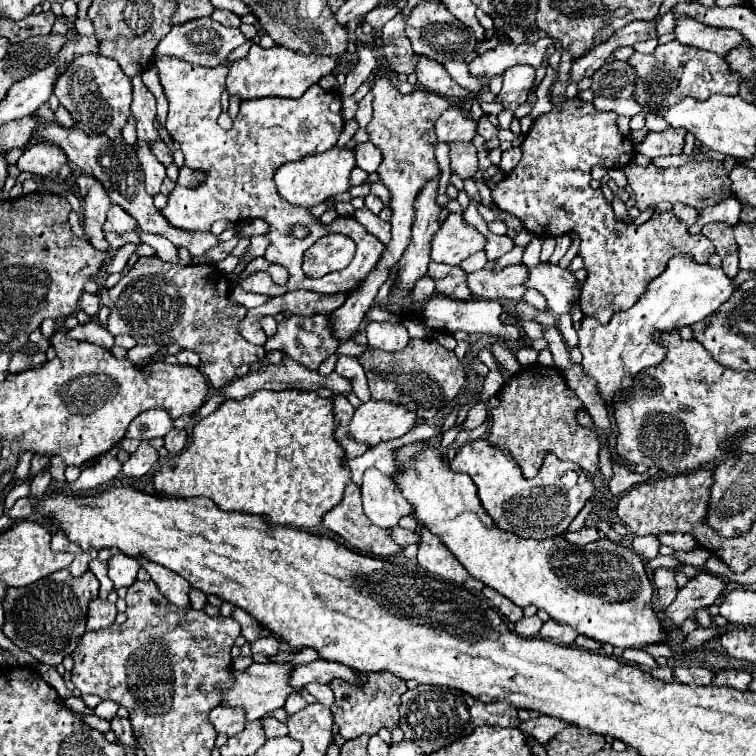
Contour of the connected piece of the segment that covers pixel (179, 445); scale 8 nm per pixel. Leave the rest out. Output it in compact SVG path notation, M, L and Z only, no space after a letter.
M187 428L171 430L169 434L163 436L163 442L165 442L165 448L169 454L179 454L187 444Z

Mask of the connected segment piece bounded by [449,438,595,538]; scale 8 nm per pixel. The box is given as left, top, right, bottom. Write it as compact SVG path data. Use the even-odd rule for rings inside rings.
M479 438L463 444L449 466L471 476L485 512L505 532L513 532L521 538L559 536L567 530L585 502L595 494L593 480L577 464L559 460L555 454L545 454L541 472L531 480L523 478L521 468L509 458L507 450L501 458L503 460L495 460L495 446L489 440Z

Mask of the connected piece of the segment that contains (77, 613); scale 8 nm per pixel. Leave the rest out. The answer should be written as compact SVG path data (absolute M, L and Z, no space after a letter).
M59 570L25 588L7 588L1 602L5 610L3 634L39 662L57 666L75 650L85 632L87 604L97 596L99 580L89 570L79 578L73 578L69 570Z

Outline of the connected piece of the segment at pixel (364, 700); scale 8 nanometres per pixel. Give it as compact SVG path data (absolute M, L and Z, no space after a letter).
M354 670L360 677L361 684L349 684L341 680L341 678L335 678L329 686L335 694L335 702L331 706L331 712L333 712L333 720L335 724L339 726L339 734L341 738L345 740L351 740L351 738L357 738L361 734L367 734L367 736L373 736L377 734L381 728L397 728L399 724L399 696L407 690L405 682L395 678L393 674L387 674L387 672L370 672L363 674Z

